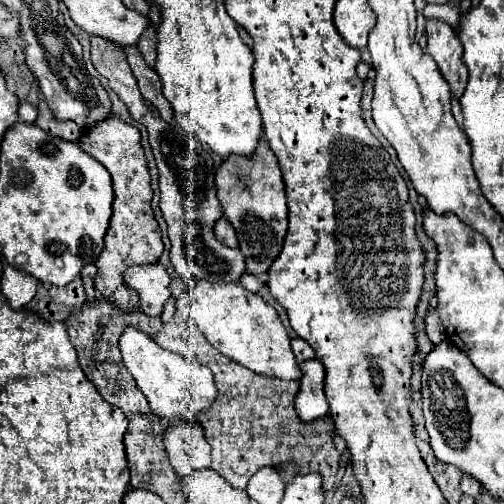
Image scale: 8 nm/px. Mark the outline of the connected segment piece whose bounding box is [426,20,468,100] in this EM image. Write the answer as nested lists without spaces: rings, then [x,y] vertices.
[[[428,20],[426,22],[426,38],[428,38],[426,54],[430,54],[434,58],[444,80],[450,84],[452,98],[460,100],[466,90],[468,72],[460,60],[462,46],[460,46],[458,38],[454,36],[454,28],[444,22]]]

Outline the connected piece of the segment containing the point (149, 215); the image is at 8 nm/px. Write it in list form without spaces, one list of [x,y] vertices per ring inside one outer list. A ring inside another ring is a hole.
[[[104,120],[102,124],[96,124],[96,128],[88,128],[88,132],[82,132],[78,146],[88,152],[92,158],[96,158],[112,176],[114,186],[114,212],[110,218],[110,228],[106,232],[106,246],[102,254],[96,260],[98,274],[94,278],[96,290],[110,302],[118,304],[124,312],[134,310],[138,306],[138,296],[124,284],[124,270],[134,264],[152,264],[158,262],[164,244],[162,234],[158,228],[158,222],[154,220],[154,212],[150,208],[152,200],[152,186],[150,186],[150,172],[148,172],[148,160],[144,156],[144,148],[140,142],[140,130],[118,120]]]

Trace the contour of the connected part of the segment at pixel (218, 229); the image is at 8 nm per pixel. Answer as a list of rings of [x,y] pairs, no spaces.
[[[220,218],[214,226],[214,236],[216,240],[220,240],[222,244],[230,246],[230,248],[238,248],[238,240],[236,240],[236,232],[232,228],[232,224],[228,224],[226,218]]]

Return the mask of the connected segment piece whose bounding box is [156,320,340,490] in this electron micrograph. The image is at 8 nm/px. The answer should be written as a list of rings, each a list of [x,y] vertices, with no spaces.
[[[170,320],[170,322],[164,324],[162,330],[158,332],[156,342],[158,342],[160,346],[166,346],[168,350],[176,350],[176,352],[182,352],[182,354],[196,354],[196,358],[198,358],[202,364],[206,364],[206,366],[214,372],[214,382],[216,382],[218,394],[216,394],[216,400],[212,402],[212,408],[208,408],[204,414],[200,414],[200,426],[204,428],[206,440],[208,440],[210,446],[212,446],[212,468],[214,468],[218,474],[222,474],[232,486],[244,490],[246,484],[248,484],[248,480],[254,476],[254,472],[256,472],[258,468],[262,468],[262,466],[274,466],[274,468],[276,468],[276,466],[280,466],[280,464],[284,464],[284,462],[296,462],[300,474],[310,474],[310,472],[318,472],[318,474],[322,474],[322,482],[324,482],[322,486],[324,486],[324,490],[330,490],[330,488],[334,486],[336,472],[338,472],[338,466],[340,466],[340,454],[338,454],[336,448],[334,448],[334,434],[336,434],[336,430],[334,430],[334,420],[332,420],[332,416],[328,414],[328,416],[324,416],[324,418],[316,418],[316,420],[312,420],[312,422],[304,422],[304,420],[300,420],[300,416],[296,414],[296,408],[294,408],[294,398],[296,398],[296,394],[298,394],[298,390],[300,390],[300,384],[298,384],[298,382],[294,382],[294,380],[280,380],[280,378],[274,378],[274,376],[260,376],[260,374],[256,374],[256,372],[252,372],[252,370],[248,370],[248,368],[236,364],[234,360],[228,360],[224,354],[216,352],[216,348],[212,348],[212,346],[204,340],[204,334],[202,334],[198,328],[196,328],[196,340],[174,340],[174,338],[176,338],[174,334],[182,334],[182,330],[188,334],[188,328],[178,326],[178,320],[176,320],[176,326],[174,326],[174,320]]]

